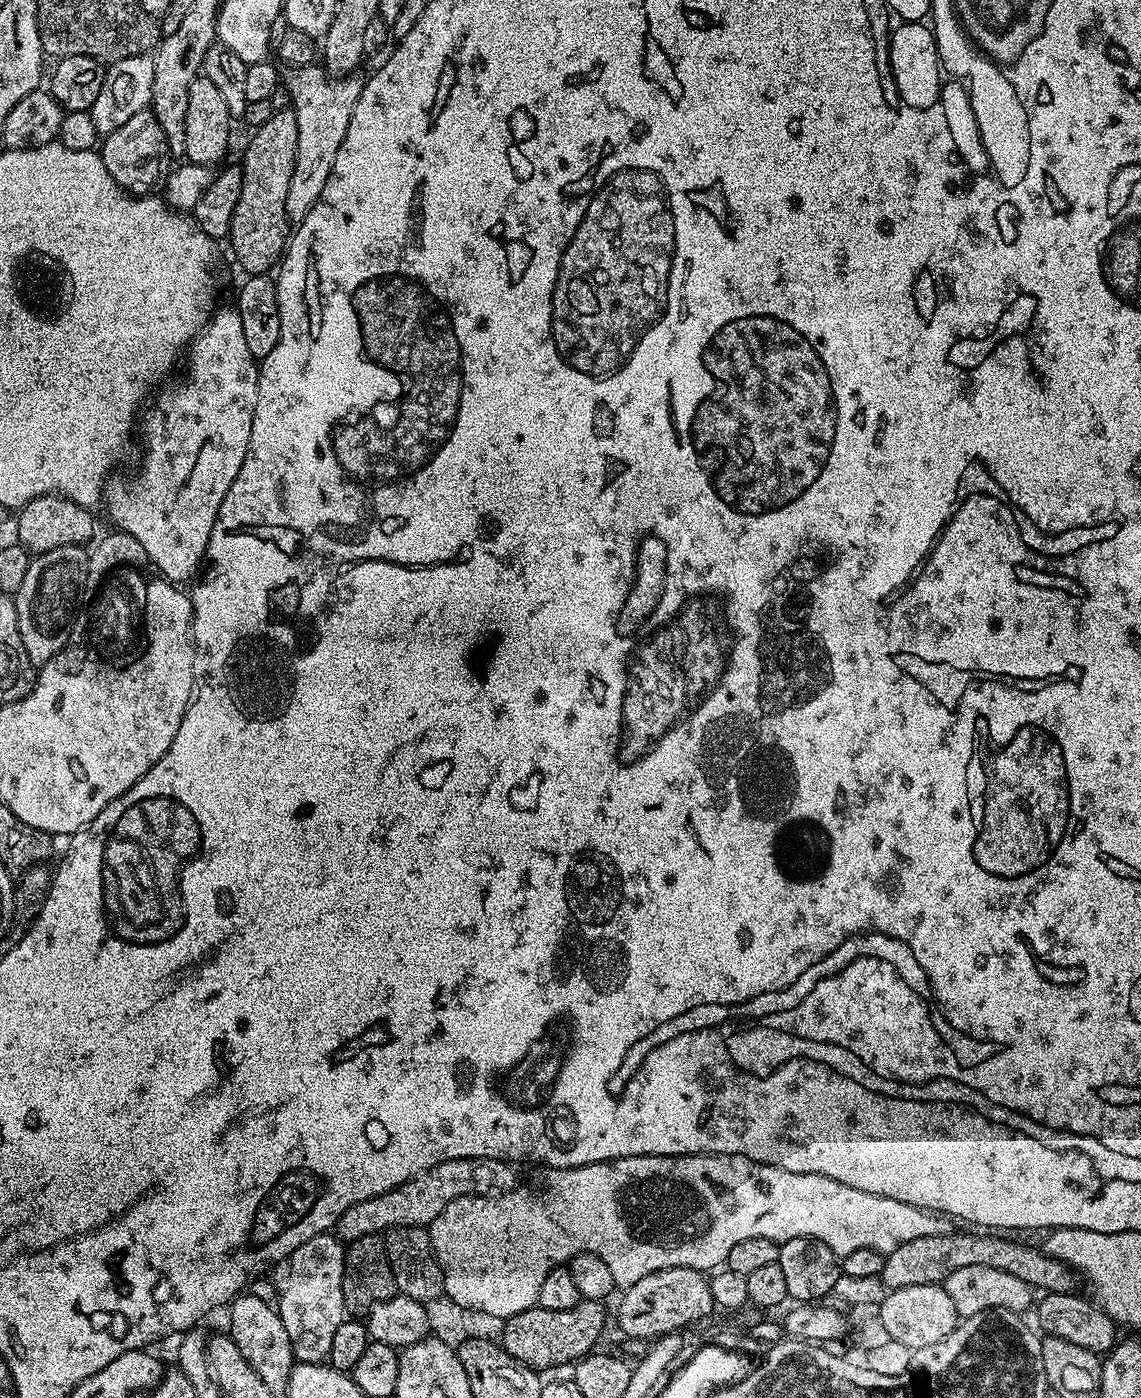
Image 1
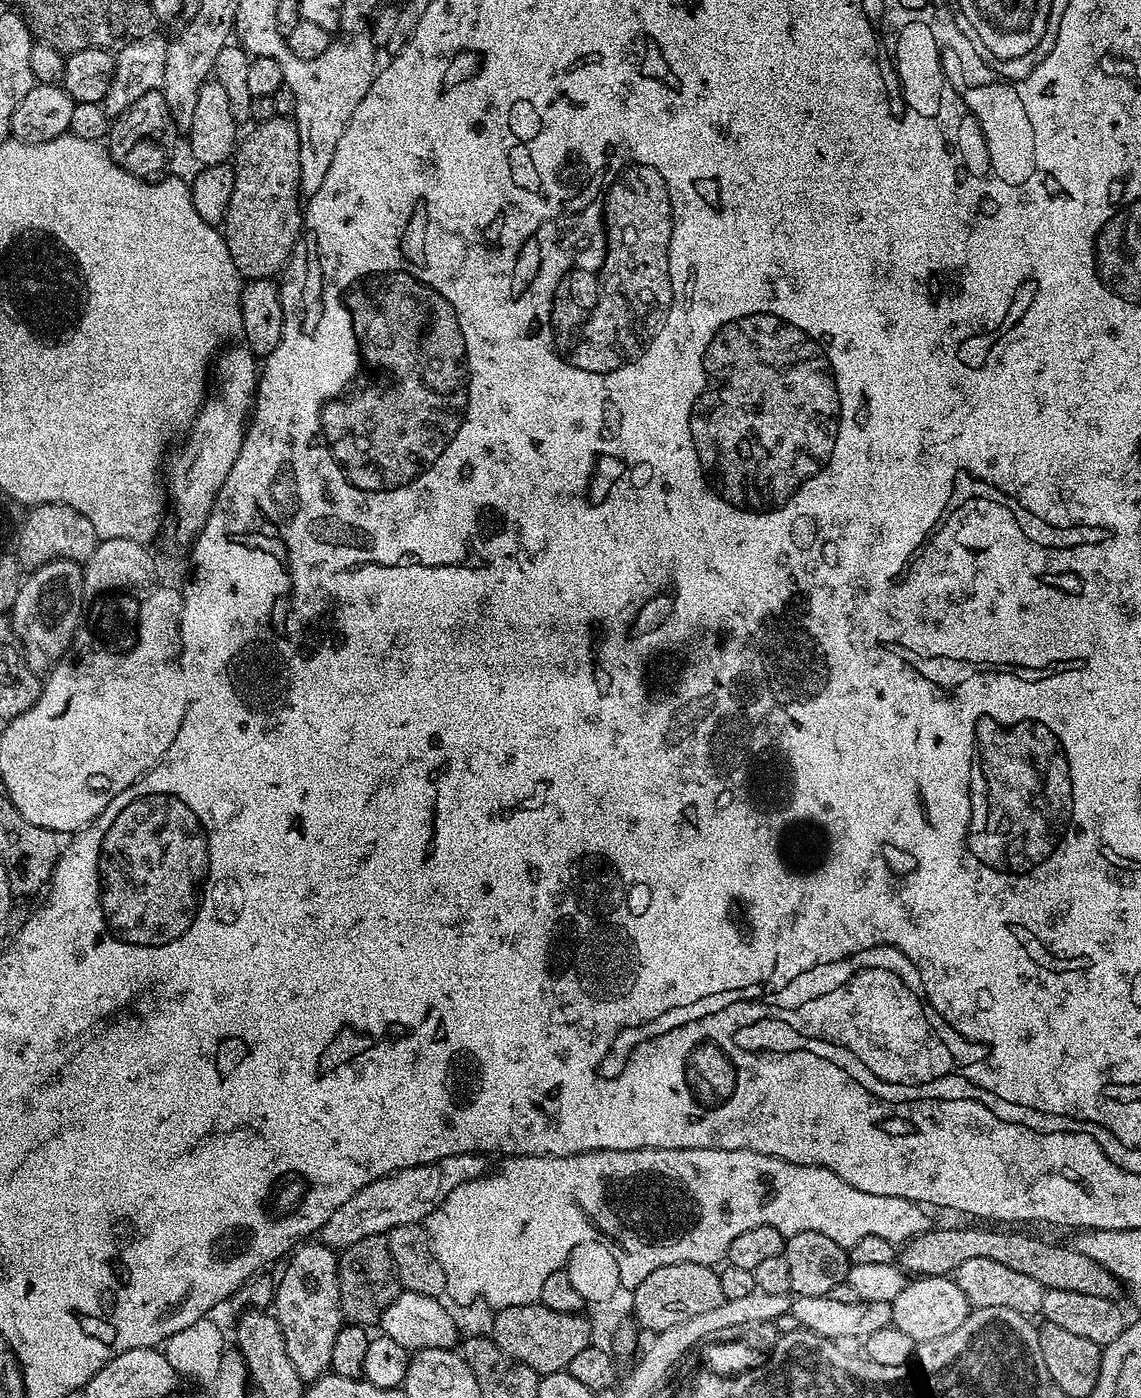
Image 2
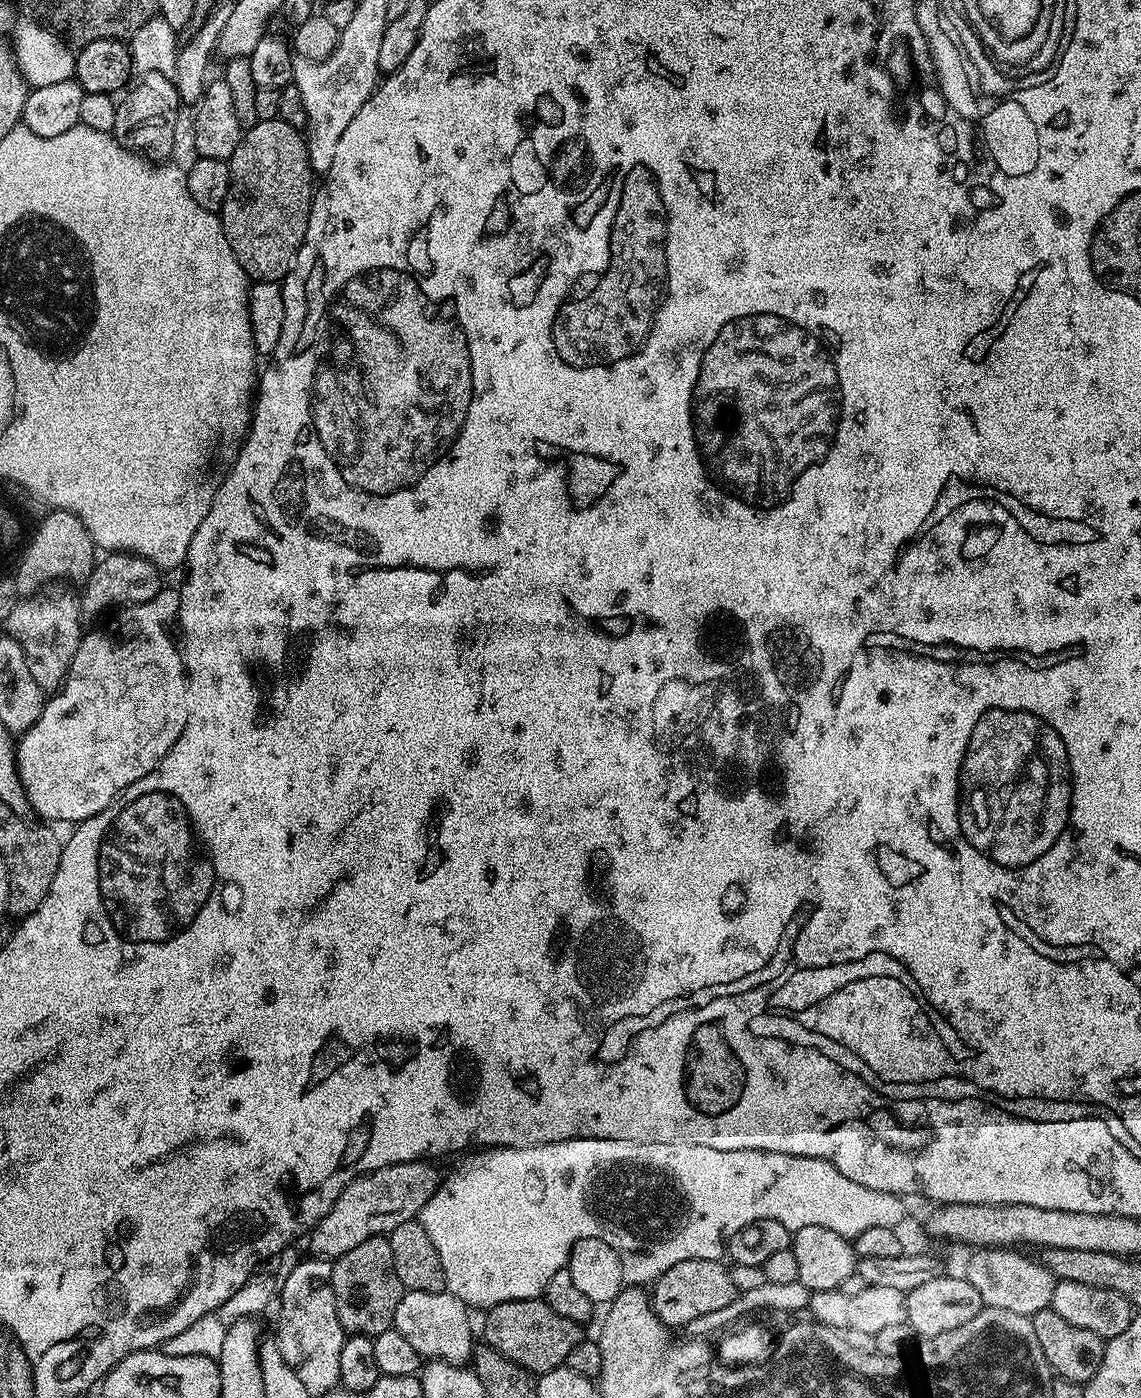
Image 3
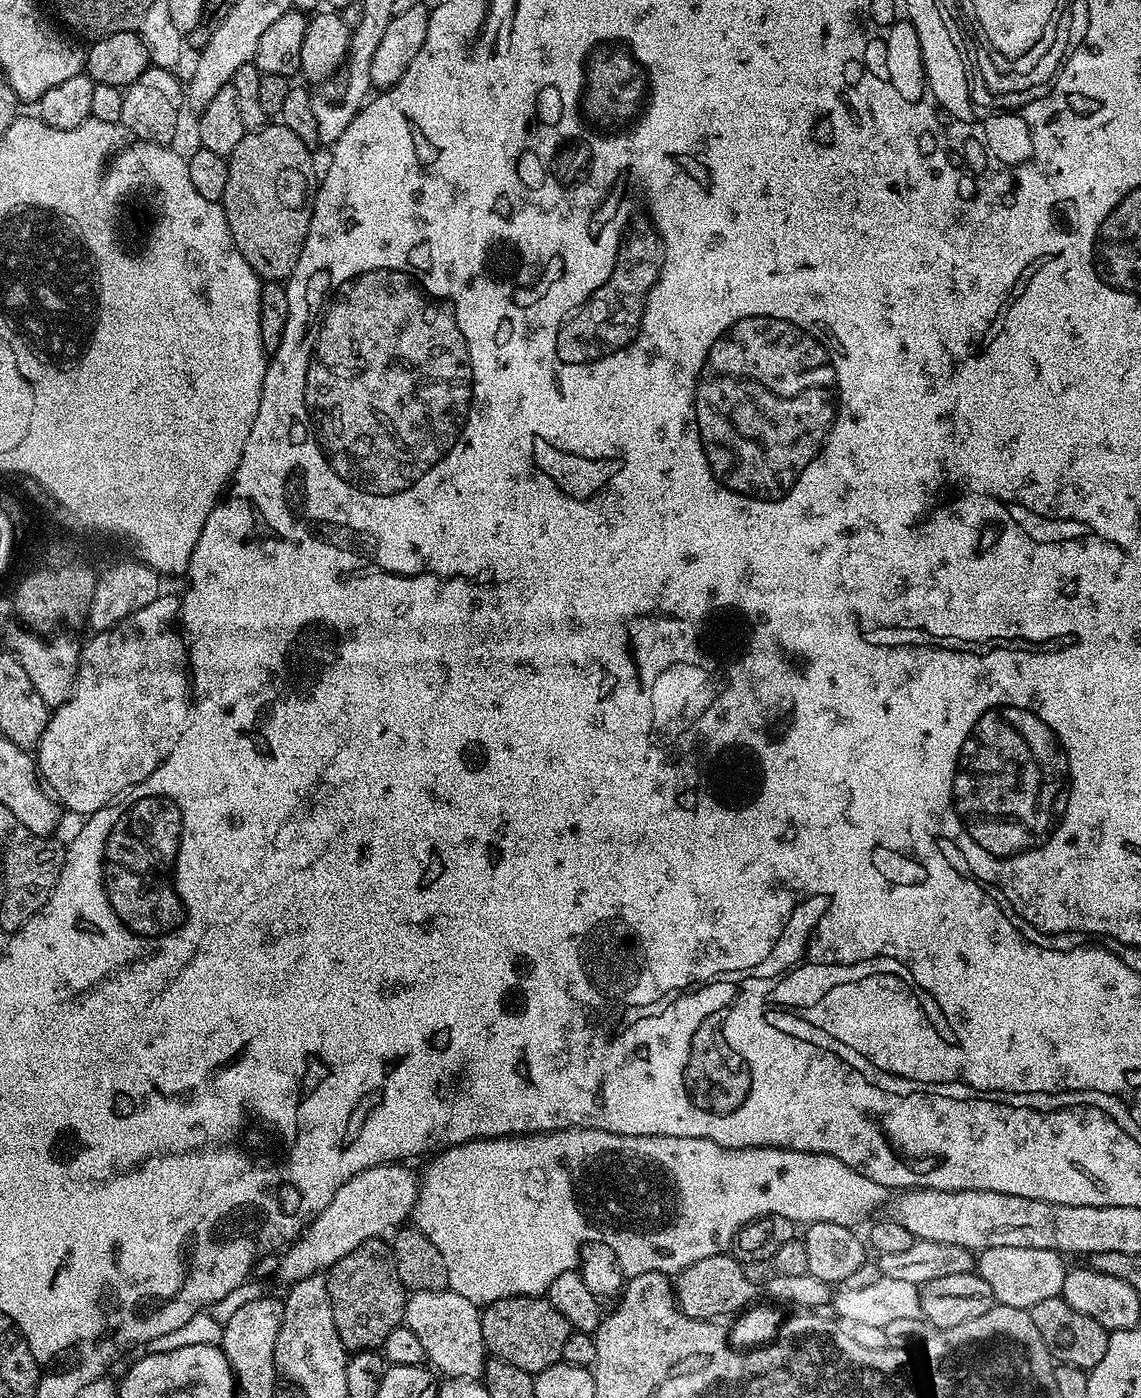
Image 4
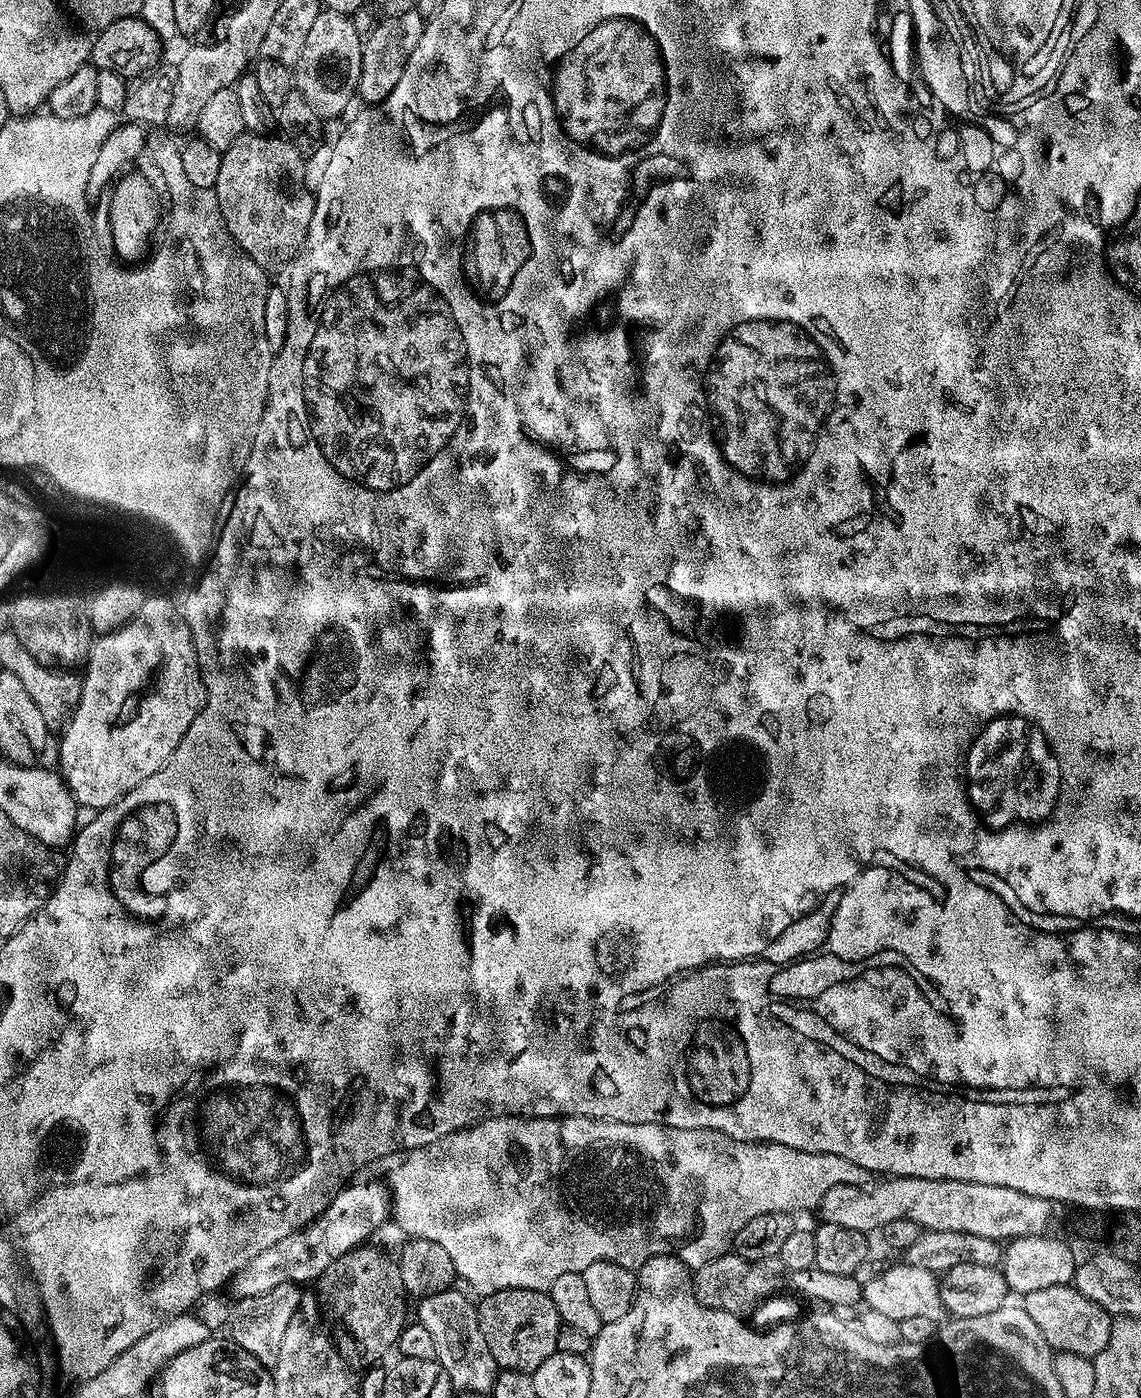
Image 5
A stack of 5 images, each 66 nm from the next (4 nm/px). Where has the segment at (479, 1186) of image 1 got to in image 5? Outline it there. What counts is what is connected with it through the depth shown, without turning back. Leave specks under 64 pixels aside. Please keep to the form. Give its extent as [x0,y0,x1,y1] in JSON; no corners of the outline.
[230,1183,390,1298]

